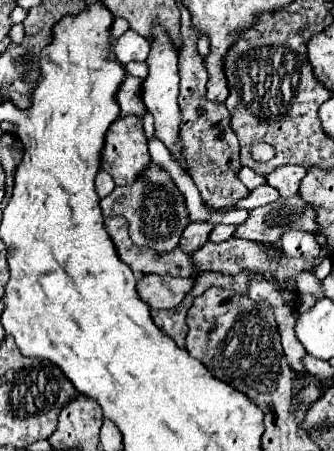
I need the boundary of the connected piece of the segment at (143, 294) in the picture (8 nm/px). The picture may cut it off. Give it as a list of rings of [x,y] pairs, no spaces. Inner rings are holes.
[[[144,274],[138,282],[138,294],[150,308],[174,308],[190,292],[194,278],[172,278]]]

